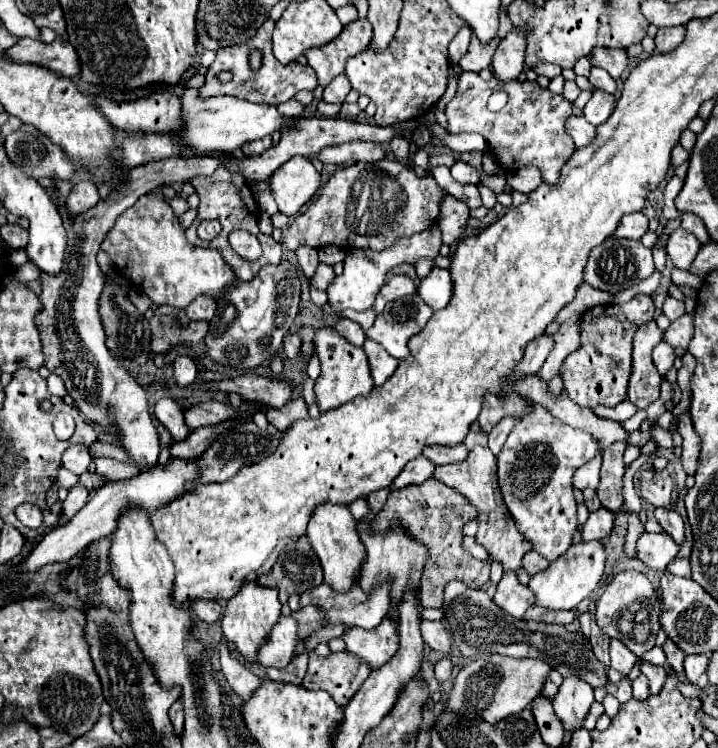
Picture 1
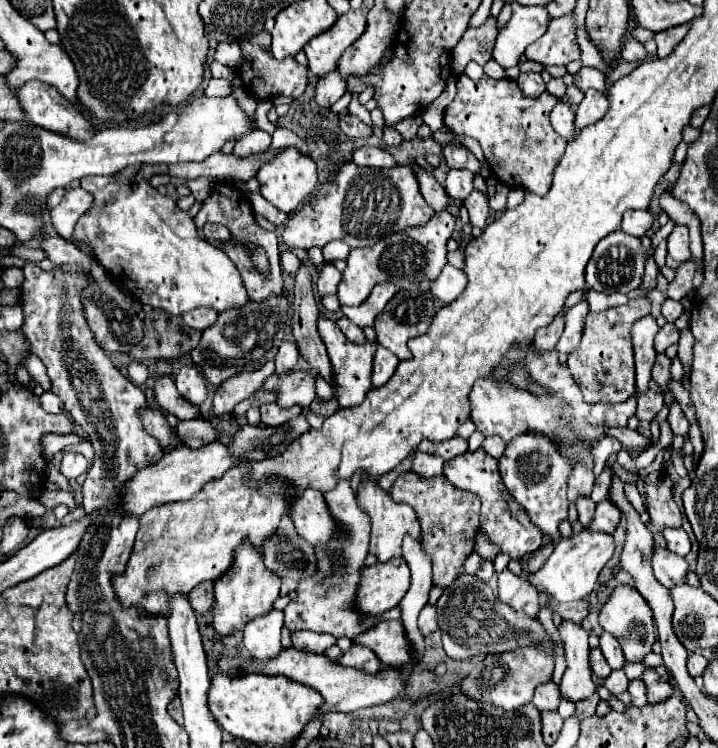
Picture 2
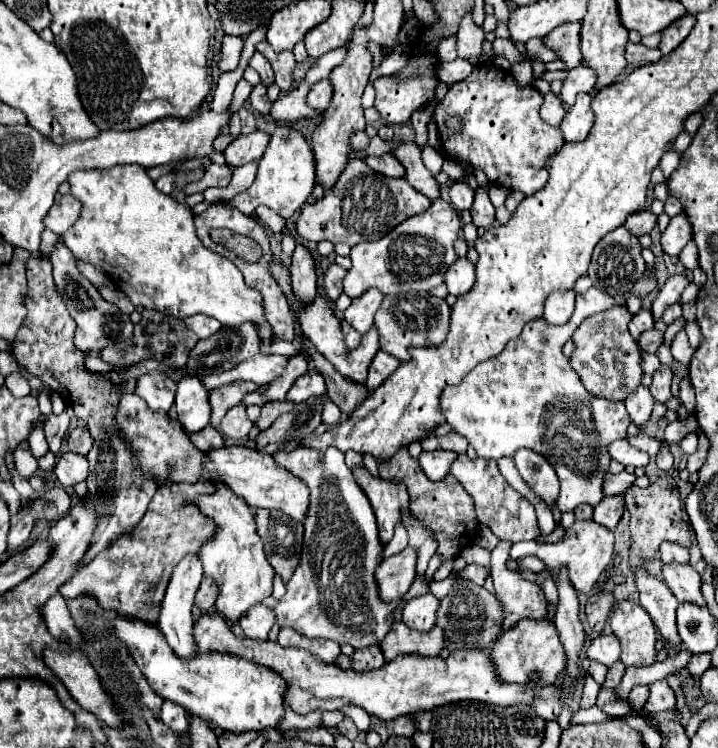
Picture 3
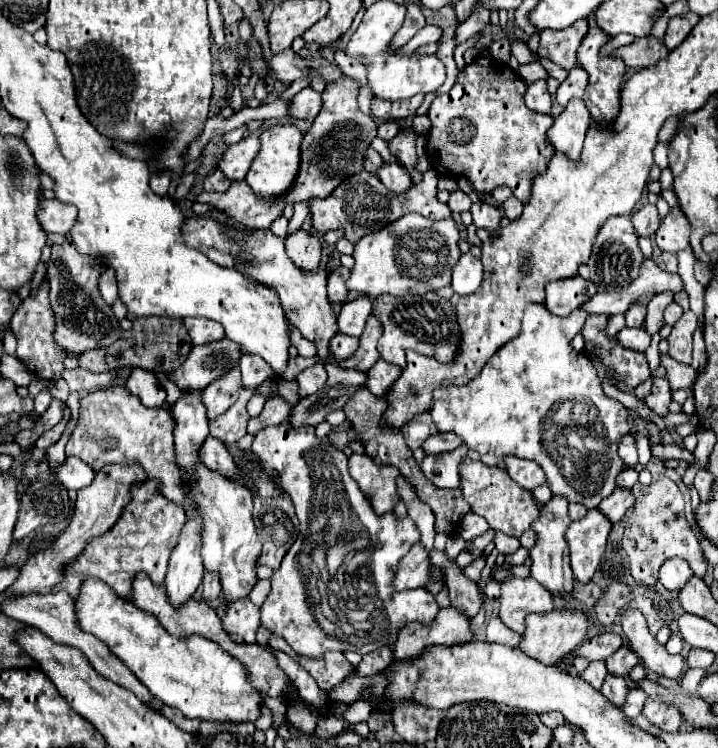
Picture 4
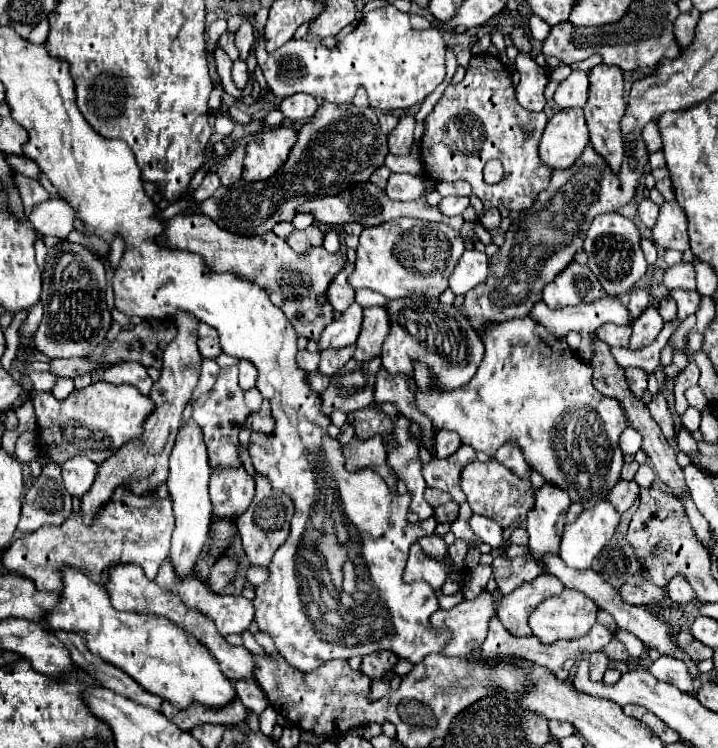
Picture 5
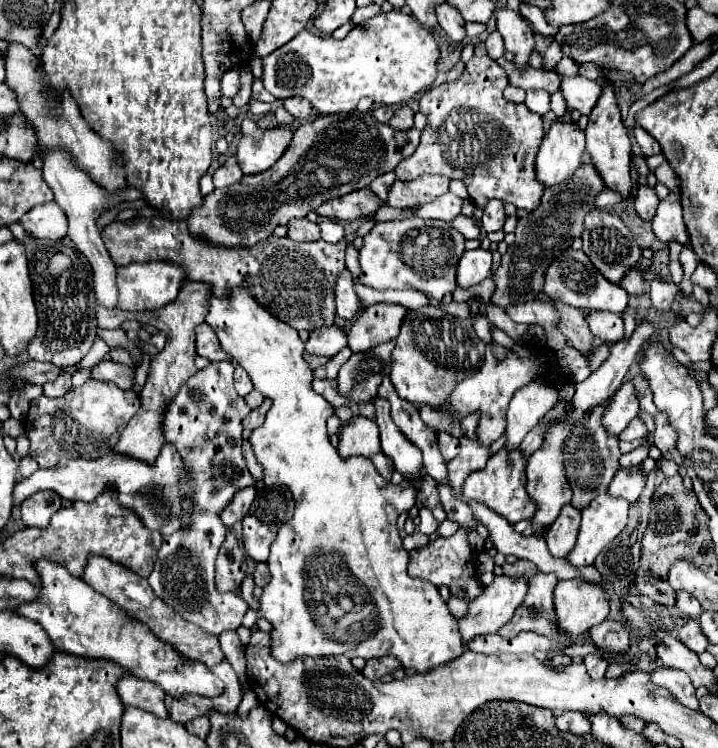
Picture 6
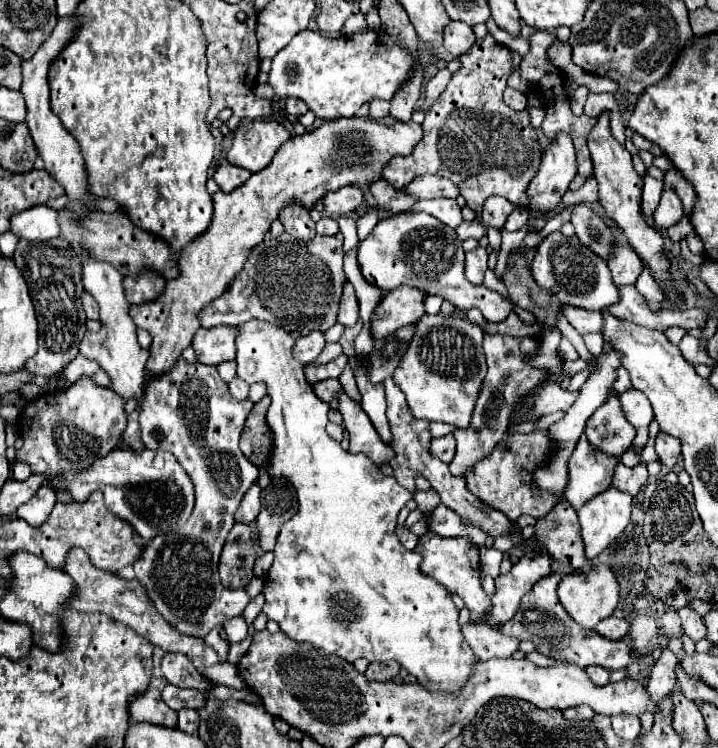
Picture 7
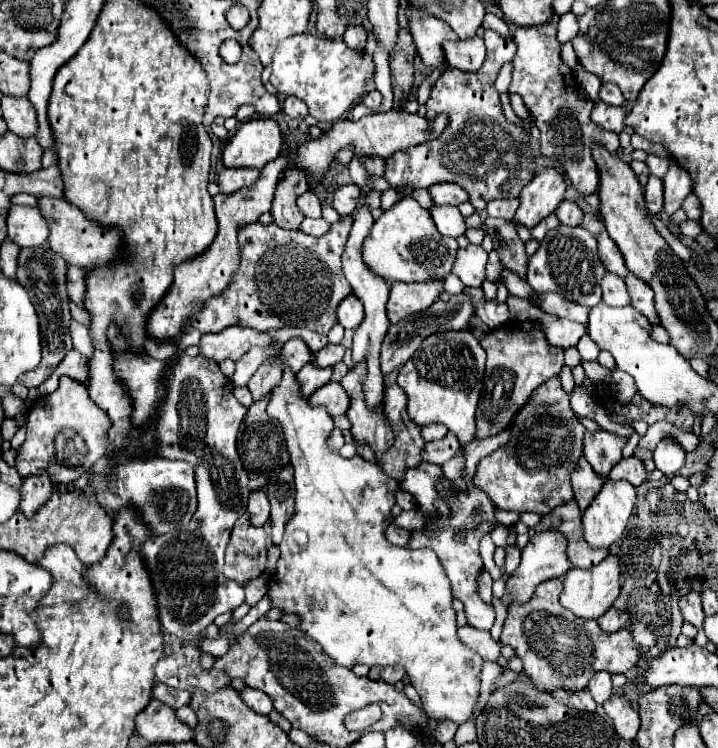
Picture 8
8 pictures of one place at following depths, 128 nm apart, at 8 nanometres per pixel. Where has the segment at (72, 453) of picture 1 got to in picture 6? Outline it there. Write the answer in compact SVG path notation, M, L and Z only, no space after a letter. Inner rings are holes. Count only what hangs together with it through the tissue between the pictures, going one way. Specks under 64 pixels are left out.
M166 444L158 456L158 460L150 466L140 460L132 460L126 456L118 454L104 454L96 460L66 460L56 464L54 468L48 470L36 470L30 478L24 478L22 482L16 484L14 488L14 502L20 504L26 500L30 494L36 494L38 490L54 490L58 492L64 500L82 500L82 502L92 502L102 490L112 488L118 492L118 502L124 508L134 510L142 522L150 530L158 530L164 536L174 534L180 530L180 492L178 492L178 478L182 472L180 466L182 458L176 450L176 446Z

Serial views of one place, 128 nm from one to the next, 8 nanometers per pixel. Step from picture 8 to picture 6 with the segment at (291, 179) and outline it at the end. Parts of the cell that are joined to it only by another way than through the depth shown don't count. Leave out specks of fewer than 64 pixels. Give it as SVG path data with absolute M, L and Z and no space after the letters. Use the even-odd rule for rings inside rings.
M306 218L292 220L288 224L288 238L296 242L314 242L314 240L320 240L320 228L318 224L308 222Z

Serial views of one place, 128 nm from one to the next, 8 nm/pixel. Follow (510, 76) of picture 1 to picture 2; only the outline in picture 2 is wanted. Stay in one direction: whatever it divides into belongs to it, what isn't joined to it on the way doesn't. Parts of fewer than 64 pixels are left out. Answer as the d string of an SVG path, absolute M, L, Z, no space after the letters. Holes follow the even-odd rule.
M512 2L512 18L500 30L494 46L494 60L502 68L518 66L526 46L536 42L548 28L550 16L544 6L522 6Z

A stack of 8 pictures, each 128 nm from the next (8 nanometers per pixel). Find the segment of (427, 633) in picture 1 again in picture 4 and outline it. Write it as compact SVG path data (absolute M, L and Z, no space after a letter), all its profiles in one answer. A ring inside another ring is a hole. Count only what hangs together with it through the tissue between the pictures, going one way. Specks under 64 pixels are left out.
M280 424L280 426L264 428L256 434L254 444L252 444L252 454L266 470L280 474L282 488L290 494L290 498L296 506L298 520L300 520L300 534L298 534L294 546L288 550L286 560L282 560L280 570L276 570L274 576L270 578L272 590L260 608L262 626L270 628L272 634L284 636L286 642L298 654L308 656L308 658L318 658L326 650L340 650L340 652L354 650L364 656L364 654L376 650L378 646L392 646L398 630L406 622L428 624L432 618L436 618L440 606L426 588L414 588L414 590L404 590L404 592L390 590L396 564L412 548L412 544L416 544L420 540L420 532L416 530L416 524L410 518L398 520L394 516L394 512L388 512L382 518L376 516L372 510L372 504L362 494L362 490L354 482L354 478L348 474L348 456L342 450L328 444L326 438L318 438L314 434L314 428L294 430L288 424ZM342 542L356 544L356 548L354 548L356 554L362 554L362 562L356 562L356 564L360 564L362 570L370 568L376 582L372 582L370 572L364 572L366 578L358 578L358 588L354 592L350 588L352 576L344 568L330 572L328 552Z

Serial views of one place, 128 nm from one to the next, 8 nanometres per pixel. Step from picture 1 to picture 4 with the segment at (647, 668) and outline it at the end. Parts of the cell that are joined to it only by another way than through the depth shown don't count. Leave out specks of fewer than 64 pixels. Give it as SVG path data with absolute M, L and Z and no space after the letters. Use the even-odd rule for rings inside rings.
M652 698L646 700L642 714L664 732L678 732L682 722L682 714L680 710L676 710L676 706L664 706L664 702L652 702Z

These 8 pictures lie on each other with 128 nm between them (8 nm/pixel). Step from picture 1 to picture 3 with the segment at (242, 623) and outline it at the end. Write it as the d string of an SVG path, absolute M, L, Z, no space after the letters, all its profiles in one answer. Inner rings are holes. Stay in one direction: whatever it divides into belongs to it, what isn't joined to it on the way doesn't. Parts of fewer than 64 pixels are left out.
M216 484L216 494L202 496L198 500L202 514L210 516L218 526L214 538L200 550L204 576L210 576L218 584L220 592L216 600L216 612L222 614L226 620L236 622L248 612L248 608L260 604L272 594L272 580L276 572L264 556L262 540L256 534L254 514L240 496L232 494L228 486Z

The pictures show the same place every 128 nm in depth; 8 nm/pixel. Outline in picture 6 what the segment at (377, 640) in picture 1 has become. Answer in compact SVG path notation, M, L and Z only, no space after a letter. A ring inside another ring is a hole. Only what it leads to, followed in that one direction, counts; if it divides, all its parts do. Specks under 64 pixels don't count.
M496 576L490 586L482 590L478 598L468 604L468 614L458 618L458 628L462 634L464 648L468 648L470 638L494 634L504 626L514 610L526 596L526 580L512 580L508 576Z

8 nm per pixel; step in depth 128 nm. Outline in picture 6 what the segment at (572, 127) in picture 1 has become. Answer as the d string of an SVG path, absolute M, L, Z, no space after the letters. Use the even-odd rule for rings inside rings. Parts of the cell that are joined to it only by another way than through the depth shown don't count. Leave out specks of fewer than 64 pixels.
M498 8L496 12L496 24L498 32L504 38L504 46L508 52L514 54L514 64L518 70L524 70L528 66L530 54L534 52L534 32L530 24L514 10ZM528 90L524 104L528 106L528 110L544 116L550 110L550 94L544 90Z

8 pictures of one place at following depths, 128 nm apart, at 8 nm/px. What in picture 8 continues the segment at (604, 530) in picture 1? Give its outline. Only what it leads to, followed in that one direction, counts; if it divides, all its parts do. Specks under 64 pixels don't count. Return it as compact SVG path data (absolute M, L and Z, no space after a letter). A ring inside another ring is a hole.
M622 458L608 474L608 480L628 480L632 486L640 486L648 478L644 462L640 458Z

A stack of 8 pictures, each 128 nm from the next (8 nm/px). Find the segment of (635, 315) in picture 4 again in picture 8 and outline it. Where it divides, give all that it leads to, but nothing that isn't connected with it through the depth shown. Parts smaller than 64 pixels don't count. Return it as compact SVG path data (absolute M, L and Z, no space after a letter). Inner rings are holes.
M602 232L598 236L598 252L600 252L600 260L608 272L618 274L620 278L626 278L630 274L630 270L624 266L624 256L620 254L616 242L606 232Z

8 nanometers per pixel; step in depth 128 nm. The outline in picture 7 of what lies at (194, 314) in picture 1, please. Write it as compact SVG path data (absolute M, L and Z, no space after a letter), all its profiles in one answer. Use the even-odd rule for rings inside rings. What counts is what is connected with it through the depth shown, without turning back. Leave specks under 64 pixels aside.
M214 326L200 328L194 336L192 348L196 350L196 358L200 364L218 366L236 356L236 330L232 326Z

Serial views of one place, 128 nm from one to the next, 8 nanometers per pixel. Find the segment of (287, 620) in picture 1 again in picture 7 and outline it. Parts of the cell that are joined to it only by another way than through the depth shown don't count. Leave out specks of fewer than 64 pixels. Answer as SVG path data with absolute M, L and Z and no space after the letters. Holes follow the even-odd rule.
M86 252L84 260L84 288L100 306L100 322L102 330L100 332L86 332L84 340L80 342L80 354L96 360L112 378L112 390L126 400L136 396L140 404L140 430L142 430L142 442L148 450L168 450L176 456L176 460L182 464L182 468L188 472L194 490L196 490L196 506L188 522L172 536L156 536L148 546L144 548L142 558L134 564L136 580L148 590L150 600L156 604L158 612L182 634L192 634L204 638L214 626L224 624L226 620L240 616L250 602L250 596L246 594L244 588L240 590L228 590L222 586L220 576L218 576L218 558L222 552L222 546L226 542L226 536L230 528L234 526L234 512L240 506L244 492L256 482L258 478L258 468L244 458L238 440L244 428L244 420L248 412L252 410L250 400L236 400L228 392L228 384L220 378L216 366L206 366L206 364L186 364L184 358L178 360L174 370L168 374L162 374L158 378L150 378L146 382L146 360L150 356L148 350L140 348L136 340L136 326L132 318L128 316L130 304L124 298L124 288L122 288L122 274L108 262L92 258L92 254Z

